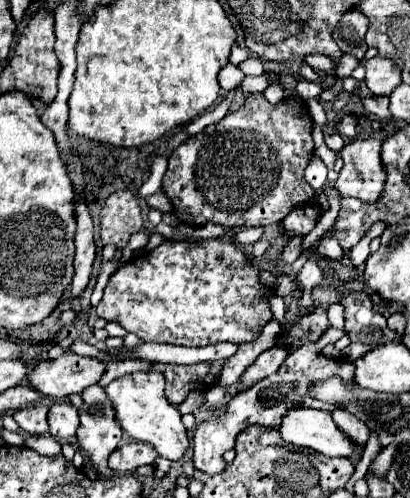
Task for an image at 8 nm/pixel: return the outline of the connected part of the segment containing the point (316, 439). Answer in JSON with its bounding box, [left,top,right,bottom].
[279,409,359,459]

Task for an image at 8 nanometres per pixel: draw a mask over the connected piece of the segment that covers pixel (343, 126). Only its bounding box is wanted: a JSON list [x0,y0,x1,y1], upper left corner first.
[335,115,357,139]

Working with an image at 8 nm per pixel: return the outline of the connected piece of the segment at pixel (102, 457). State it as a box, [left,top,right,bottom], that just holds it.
[75,385,123,477]

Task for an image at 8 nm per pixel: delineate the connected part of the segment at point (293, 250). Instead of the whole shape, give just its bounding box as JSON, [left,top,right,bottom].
[281,235,303,265]

